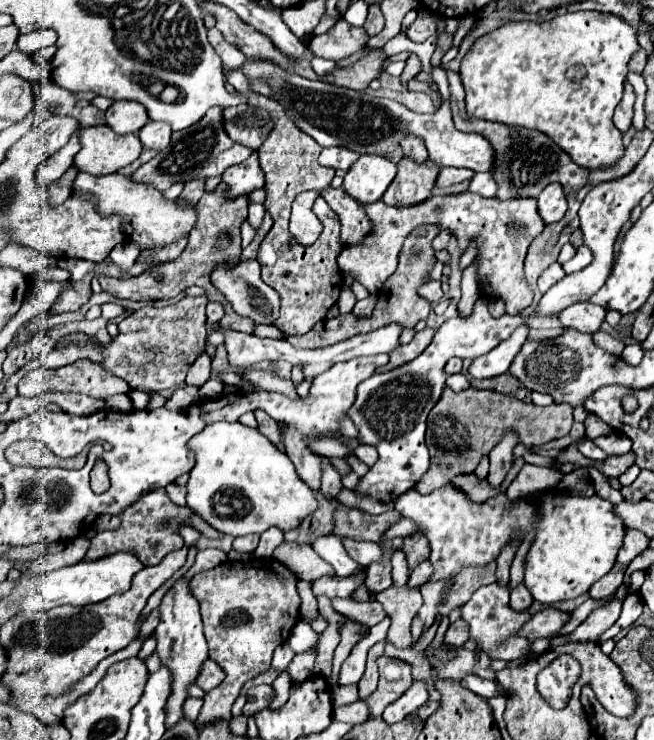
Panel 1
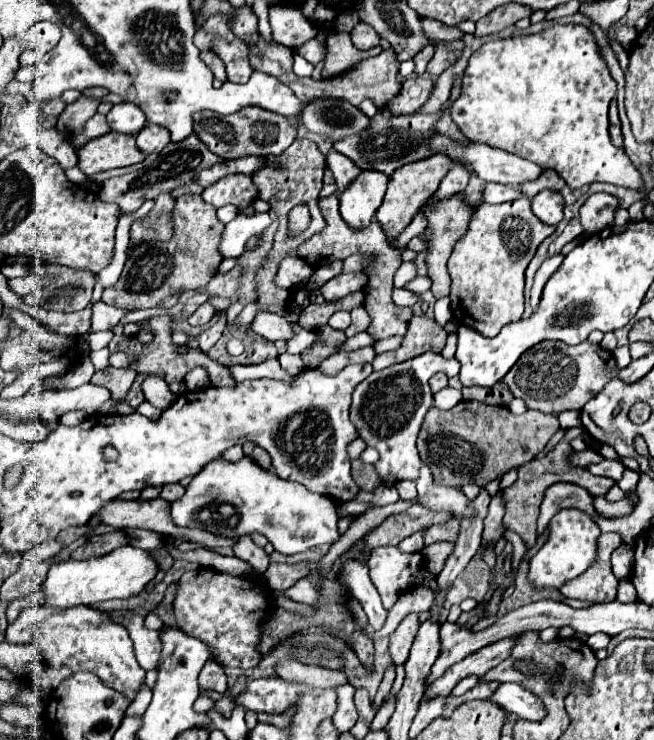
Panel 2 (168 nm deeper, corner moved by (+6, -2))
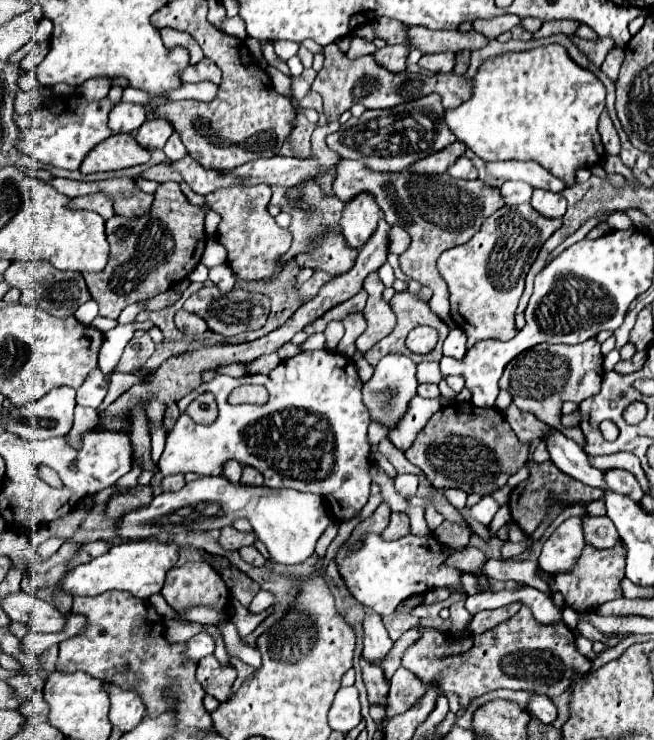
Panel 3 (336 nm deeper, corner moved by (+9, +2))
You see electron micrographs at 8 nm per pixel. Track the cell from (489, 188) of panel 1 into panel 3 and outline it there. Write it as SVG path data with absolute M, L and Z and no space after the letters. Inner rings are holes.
M505 181L501 185L501 195L505 199L507 205L521 205L521 203L529 203L533 193L533 187L523 183L523 181Z

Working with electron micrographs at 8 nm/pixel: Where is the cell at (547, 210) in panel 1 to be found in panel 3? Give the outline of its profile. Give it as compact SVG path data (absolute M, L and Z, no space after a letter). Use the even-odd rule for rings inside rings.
M535 189L531 205L545 217L563 217L567 211L567 201L561 193L551 193L545 189Z

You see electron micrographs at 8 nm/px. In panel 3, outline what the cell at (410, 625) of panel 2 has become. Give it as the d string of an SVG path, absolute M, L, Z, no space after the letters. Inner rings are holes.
M521 607L515 617L481 635L471 633L467 637L451 637L451 635L437 633L435 629L423 629L421 639L407 649L403 657L403 667L415 673L423 683L431 687L437 687L443 693L455 693L459 697L459 715L461 715L475 697L481 697L489 691L503 689L503 687L543 693L547 697L561 695L569 689L569 679L573 677L573 673L579 675L587 673L591 669L591 661L577 651L575 635L563 621L543 625L535 621L529 607Z

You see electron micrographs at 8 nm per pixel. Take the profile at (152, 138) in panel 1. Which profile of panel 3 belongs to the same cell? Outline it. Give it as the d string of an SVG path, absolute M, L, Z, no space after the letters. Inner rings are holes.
M147 119L139 131L137 131L137 141L145 149L163 149L167 139L171 137L173 127L165 119Z

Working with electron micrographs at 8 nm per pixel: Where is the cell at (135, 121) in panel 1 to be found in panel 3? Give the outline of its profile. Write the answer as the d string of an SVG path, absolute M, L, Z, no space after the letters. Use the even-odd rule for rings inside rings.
M117 103L109 115L109 127L113 133L133 133L147 121L143 105L135 103Z

